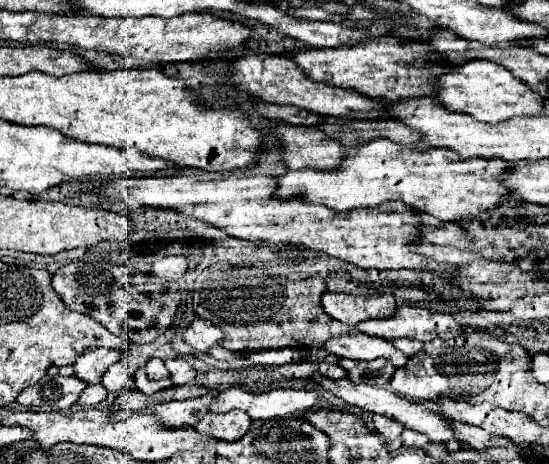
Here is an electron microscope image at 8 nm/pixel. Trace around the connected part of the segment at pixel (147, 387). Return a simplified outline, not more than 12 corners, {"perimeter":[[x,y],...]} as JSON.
{"perimeter":[[144,369],[134,375],[138,391],[152,395],[158,389],[172,387],[172,379],[152,381],[146,377]]}

